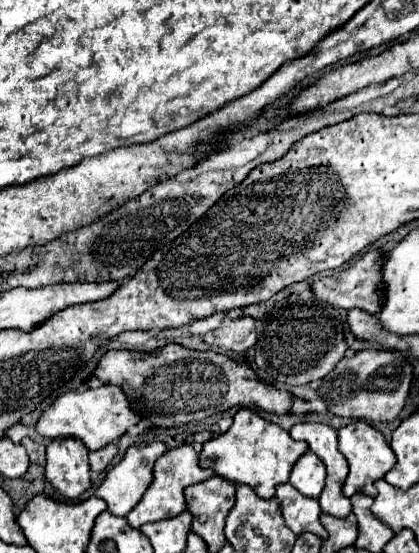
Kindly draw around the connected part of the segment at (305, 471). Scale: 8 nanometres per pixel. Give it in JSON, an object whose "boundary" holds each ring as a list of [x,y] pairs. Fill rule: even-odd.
{"boundary":[[[306,451],[304,457],[300,457],[290,475],[290,483],[306,497],[318,497],[324,489],[324,479],[326,467],[312,451]]]}

